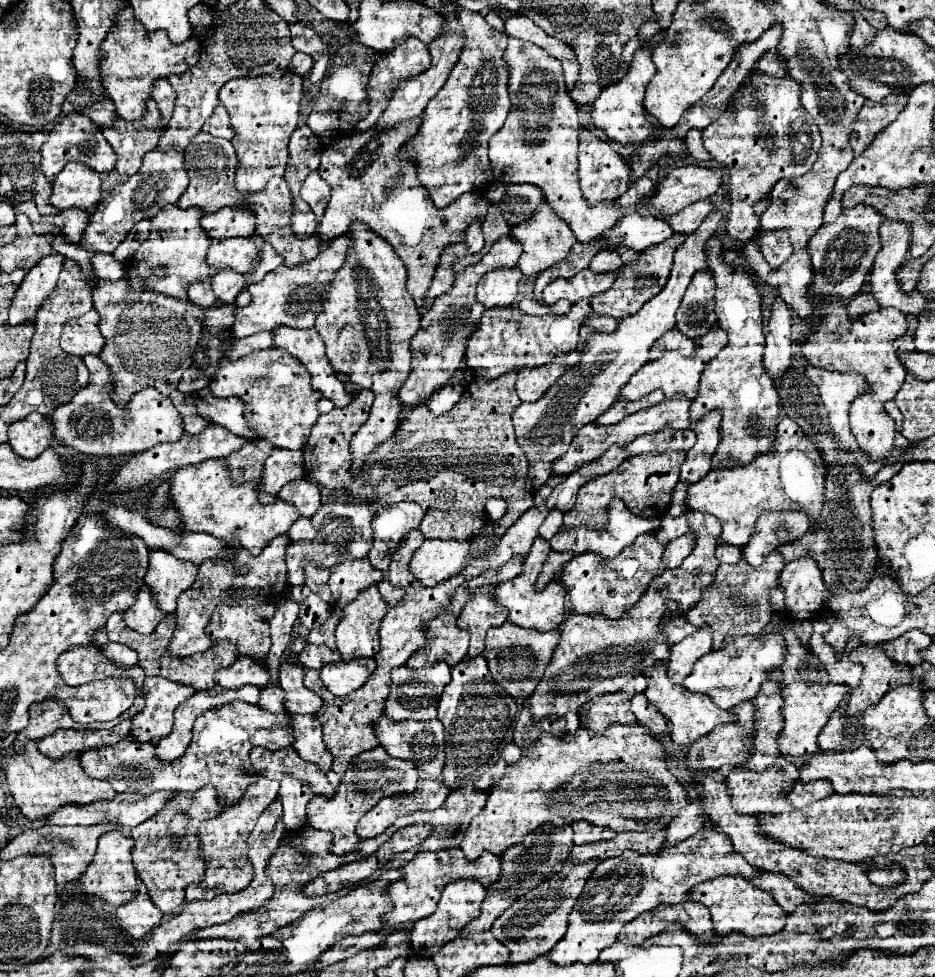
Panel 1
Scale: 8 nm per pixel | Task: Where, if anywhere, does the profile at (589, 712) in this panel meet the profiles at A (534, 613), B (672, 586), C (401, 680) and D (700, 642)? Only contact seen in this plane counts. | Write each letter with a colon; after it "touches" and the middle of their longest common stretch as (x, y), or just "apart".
A: apart
B: touches (588, 700)
C: apart
D: apart

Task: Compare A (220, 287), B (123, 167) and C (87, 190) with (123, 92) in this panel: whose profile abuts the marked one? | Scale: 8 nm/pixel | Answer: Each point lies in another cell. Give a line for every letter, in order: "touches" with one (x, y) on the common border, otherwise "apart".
A: apart
B: touches (135, 120)
C: apart

